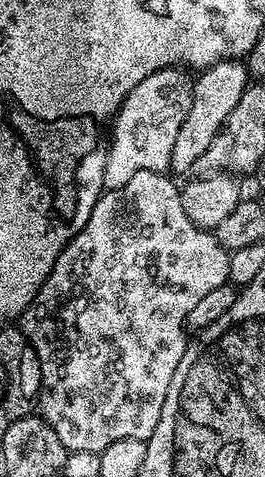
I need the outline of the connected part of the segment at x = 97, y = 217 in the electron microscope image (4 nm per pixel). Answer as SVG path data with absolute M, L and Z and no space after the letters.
M143 170L127 182L127 186L119 186L102 191L95 202L95 210L91 210L91 218L87 218L87 226L75 234L66 248L59 254L53 272L43 282L39 294L35 294L32 304L26 308L19 318L19 327L29 339L29 345L37 351L41 367L41 394L39 397L39 412L44 420L59 434L59 442L69 452L79 450L103 451L111 442L119 442L119 438L139 438L147 441L159 422L159 414L163 410L163 402L167 398L167 386L171 386L171 378L175 378L175 366L179 366L179 358L183 358L187 343L185 319L191 314L191 309L219 286L229 280L230 251L220 244L216 235L210 229L197 228L191 218L183 210L181 188L168 180L165 172Z

